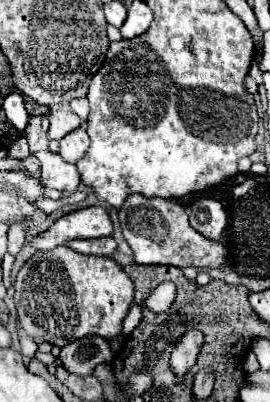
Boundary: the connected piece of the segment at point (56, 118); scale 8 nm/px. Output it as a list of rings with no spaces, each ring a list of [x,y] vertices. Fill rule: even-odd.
[[[55,110],[55,112],[51,112],[49,122],[51,122],[49,132],[47,132],[49,140],[61,140],[69,132],[77,130],[83,124],[81,118],[75,112],[71,112],[71,110]]]

